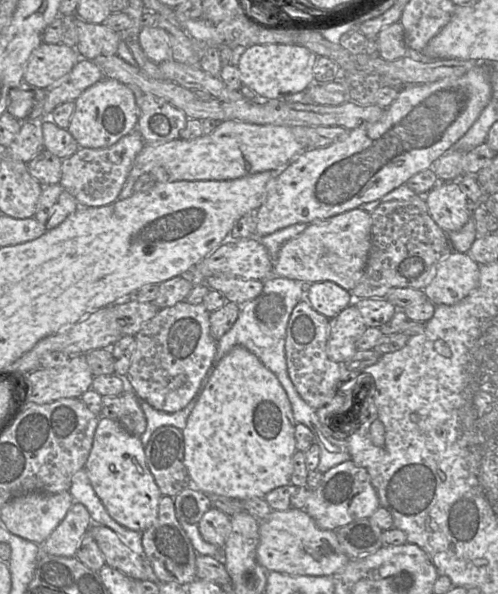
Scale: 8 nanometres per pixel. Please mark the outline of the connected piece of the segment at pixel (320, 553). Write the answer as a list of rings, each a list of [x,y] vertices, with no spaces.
[[[304,509],[271,510],[259,523],[257,561],[267,571],[289,575],[333,576],[351,560],[342,550],[335,531],[317,527]]]

